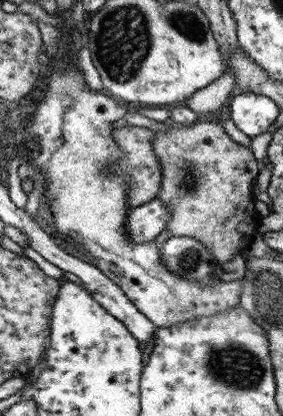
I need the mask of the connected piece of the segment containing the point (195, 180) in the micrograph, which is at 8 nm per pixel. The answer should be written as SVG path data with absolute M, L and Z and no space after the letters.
M198 121L191 125L171 124L171 130L169 132L153 131L152 147L155 156L159 159L161 165L161 184L155 198L158 199L162 205L166 206L171 213L171 219L167 221L163 230L169 231L174 237L189 237L200 242L204 247L209 249L211 261L214 265L223 265L224 262L231 260L236 252L246 250L250 241L259 234L257 230L259 217L254 209L256 200L254 199L252 192L252 186L255 183L255 178L259 171L256 168L257 161L254 159L254 156L252 156L250 148L246 148L230 139L220 124Z

